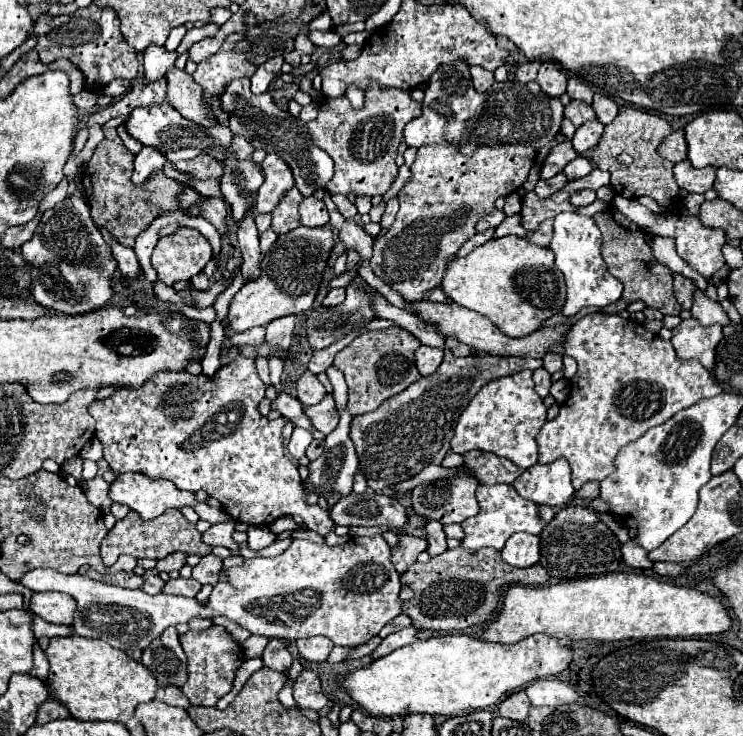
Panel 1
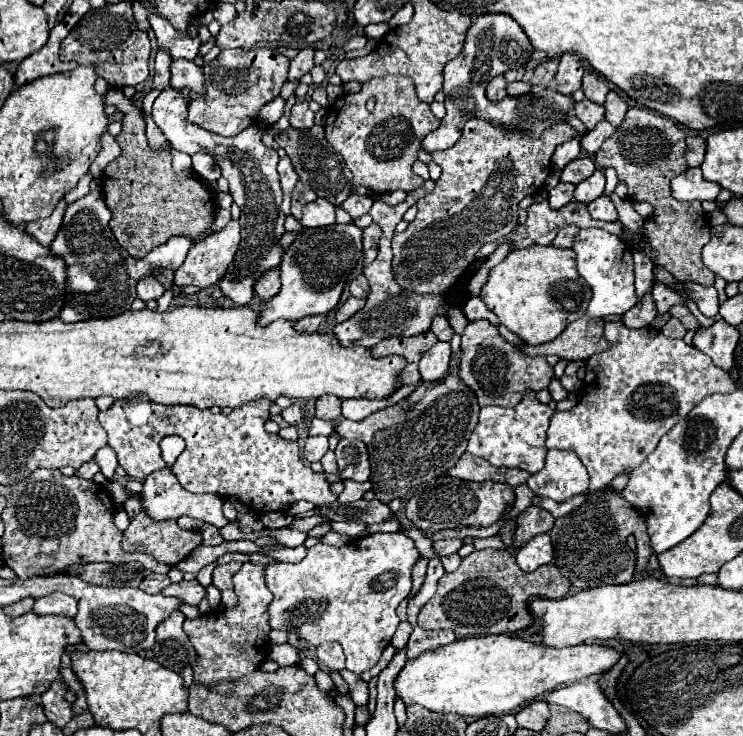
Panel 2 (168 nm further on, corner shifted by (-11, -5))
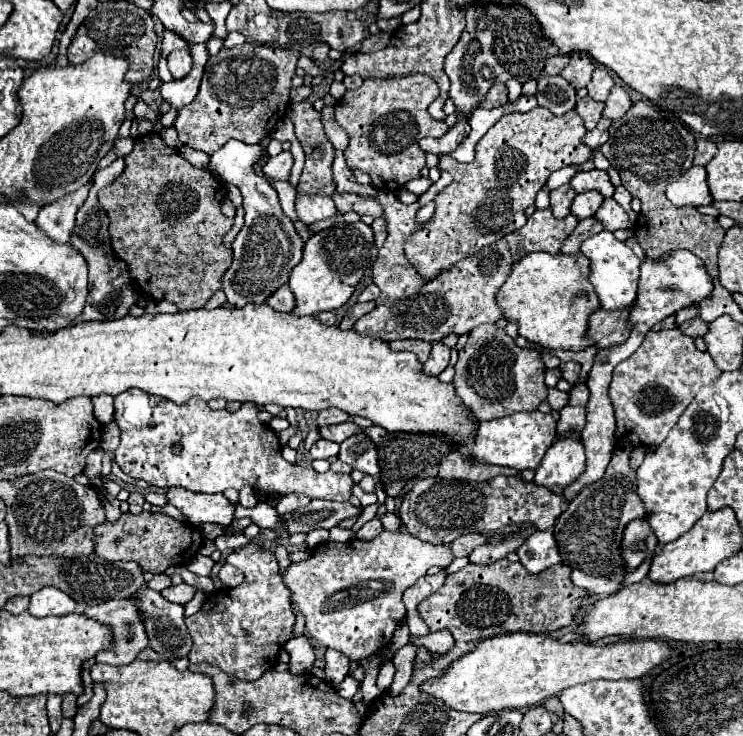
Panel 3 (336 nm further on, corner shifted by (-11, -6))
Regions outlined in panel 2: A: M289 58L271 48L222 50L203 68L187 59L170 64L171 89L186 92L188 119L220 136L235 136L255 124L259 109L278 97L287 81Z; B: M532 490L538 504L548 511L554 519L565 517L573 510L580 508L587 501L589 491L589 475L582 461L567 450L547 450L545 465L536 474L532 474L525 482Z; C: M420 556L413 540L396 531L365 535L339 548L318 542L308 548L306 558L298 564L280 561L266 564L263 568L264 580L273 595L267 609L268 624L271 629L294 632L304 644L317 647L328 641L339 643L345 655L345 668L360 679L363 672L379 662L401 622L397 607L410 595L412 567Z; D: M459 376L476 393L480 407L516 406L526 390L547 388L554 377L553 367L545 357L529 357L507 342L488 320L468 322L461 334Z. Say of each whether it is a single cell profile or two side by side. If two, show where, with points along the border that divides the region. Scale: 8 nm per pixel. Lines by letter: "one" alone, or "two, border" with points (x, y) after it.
A: two, border (203, 68), (204, 94), (188, 102)
B: two, border (586, 493), (580, 493), (563, 501), (556, 501), (545, 497), (540, 499)
C: one
D: one

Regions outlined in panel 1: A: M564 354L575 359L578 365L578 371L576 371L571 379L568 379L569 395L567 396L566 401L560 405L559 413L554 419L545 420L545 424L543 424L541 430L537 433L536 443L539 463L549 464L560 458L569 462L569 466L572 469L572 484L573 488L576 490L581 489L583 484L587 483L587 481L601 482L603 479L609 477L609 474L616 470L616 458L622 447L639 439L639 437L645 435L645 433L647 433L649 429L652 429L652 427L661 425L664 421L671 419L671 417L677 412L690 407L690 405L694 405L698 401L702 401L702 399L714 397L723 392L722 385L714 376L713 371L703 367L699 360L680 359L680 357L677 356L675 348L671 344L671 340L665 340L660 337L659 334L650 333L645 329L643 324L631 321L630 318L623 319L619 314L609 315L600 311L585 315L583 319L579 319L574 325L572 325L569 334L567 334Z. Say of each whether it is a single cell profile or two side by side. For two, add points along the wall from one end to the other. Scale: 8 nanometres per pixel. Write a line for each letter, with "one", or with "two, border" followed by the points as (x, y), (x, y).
A: one

